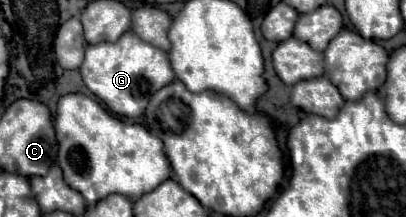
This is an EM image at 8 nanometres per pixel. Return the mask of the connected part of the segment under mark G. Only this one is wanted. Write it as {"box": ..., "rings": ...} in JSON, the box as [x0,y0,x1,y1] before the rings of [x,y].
{"box":[81,31,175,117],"rings":[[[127,31],[115,43],[87,45],[81,77],[91,93],[95,93],[97,99],[101,99],[113,113],[139,117],[143,115],[153,91],[157,91],[157,87],[163,87],[165,83],[171,83],[175,75],[165,51],[145,43],[143,39],[137,39],[133,31]]]}

